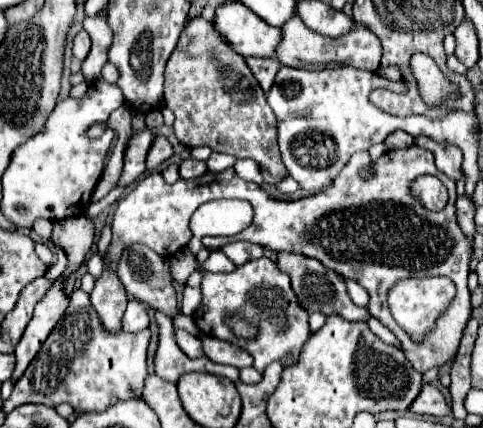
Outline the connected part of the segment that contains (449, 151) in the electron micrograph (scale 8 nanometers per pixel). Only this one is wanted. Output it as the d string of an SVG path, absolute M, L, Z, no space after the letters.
M417 136L415 144L425 150L431 150L433 156L435 156L437 168L441 172L445 172L449 178L459 180L459 176L461 176L461 162L463 162L463 154L461 154L459 146L449 144L449 142L435 142L429 136Z

